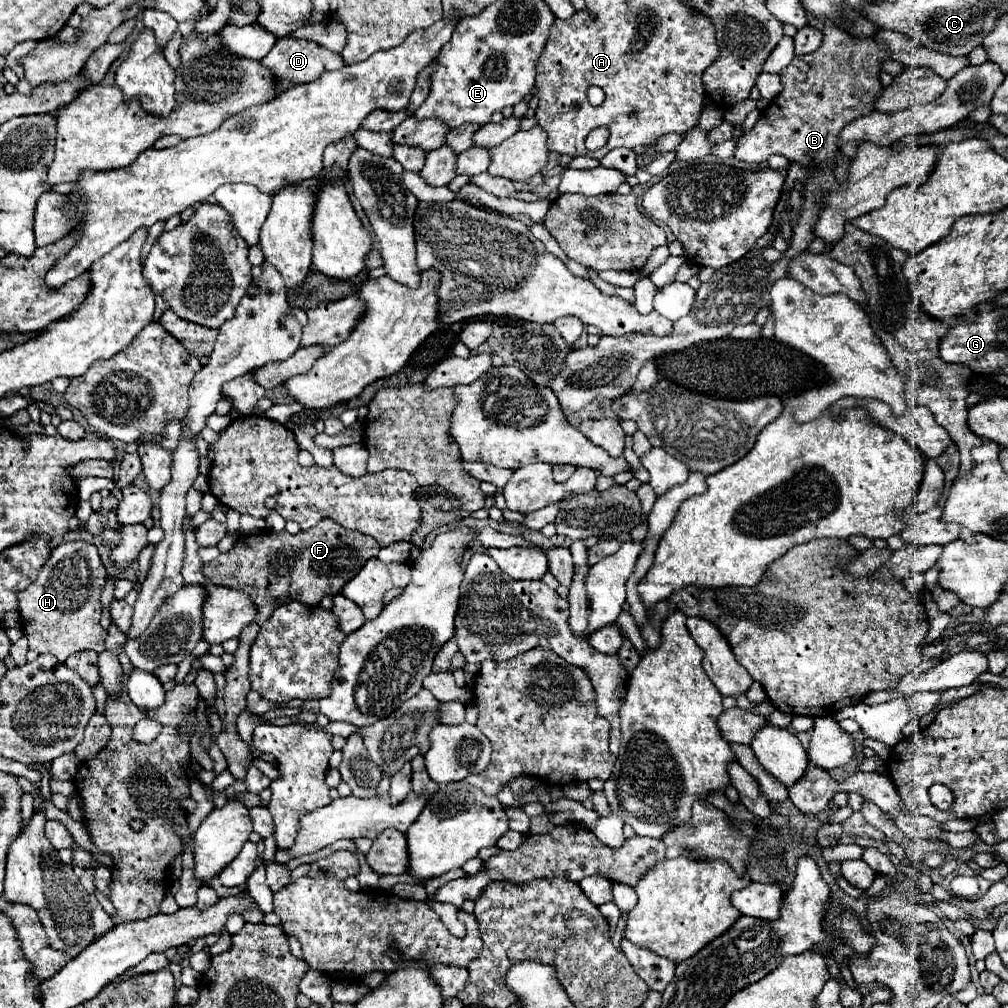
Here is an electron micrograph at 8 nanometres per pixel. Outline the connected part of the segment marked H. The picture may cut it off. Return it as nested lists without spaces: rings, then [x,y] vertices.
[[[83,540],[59,544],[41,568],[37,580],[17,596],[21,628],[29,638],[29,648],[39,654],[51,654],[57,660],[67,660],[81,650],[103,652],[107,630],[99,624],[99,596],[105,578],[107,570],[99,558],[97,546]]]

